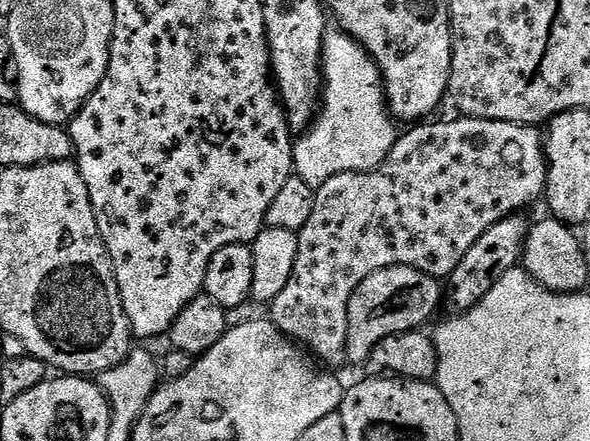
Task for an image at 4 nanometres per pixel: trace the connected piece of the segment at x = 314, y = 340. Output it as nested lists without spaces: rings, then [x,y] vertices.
[[[462,115],[456,116],[456,121],[435,121],[430,123],[419,123],[411,129],[407,134],[400,136],[394,147],[389,151],[387,158],[382,161],[375,169],[370,169],[367,173],[335,173],[330,177],[325,184],[318,186],[315,189],[315,202],[313,203],[313,215],[309,215],[309,223],[305,223],[305,227],[299,230],[299,246],[297,247],[297,263],[293,263],[293,275],[289,275],[289,283],[285,283],[285,291],[281,291],[281,295],[277,295],[277,299],[273,299],[269,306],[269,319],[273,324],[279,328],[285,336],[290,337],[292,341],[298,343],[304,350],[310,351],[320,362],[324,361],[324,366],[335,367],[331,365],[344,364],[347,361],[347,332],[349,331],[349,299],[353,295],[353,291],[357,291],[357,287],[361,287],[361,283],[365,283],[365,279],[369,279],[369,275],[373,275],[377,271],[382,269],[388,269],[389,267],[409,267],[410,269],[416,269],[421,271],[425,275],[434,277],[436,279],[450,278],[451,272],[457,267],[457,263],[461,263],[461,259],[465,259],[465,254],[469,251],[469,247],[473,247],[473,243],[477,243],[477,239],[481,239],[481,235],[485,235],[485,231],[489,231],[489,227],[493,227],[493,223],[501,223],[501,219],[506,217],[514,217],[526,205],[531,205],[535,200],[544,196],[547,188],[547,154],[545,152],[545,137],[542,132],[536,126],[533,125],[518,125],[517,123],[501,123],[500,121],[490,121],[489,119],[477,119],[476,117],[465,117]]]

